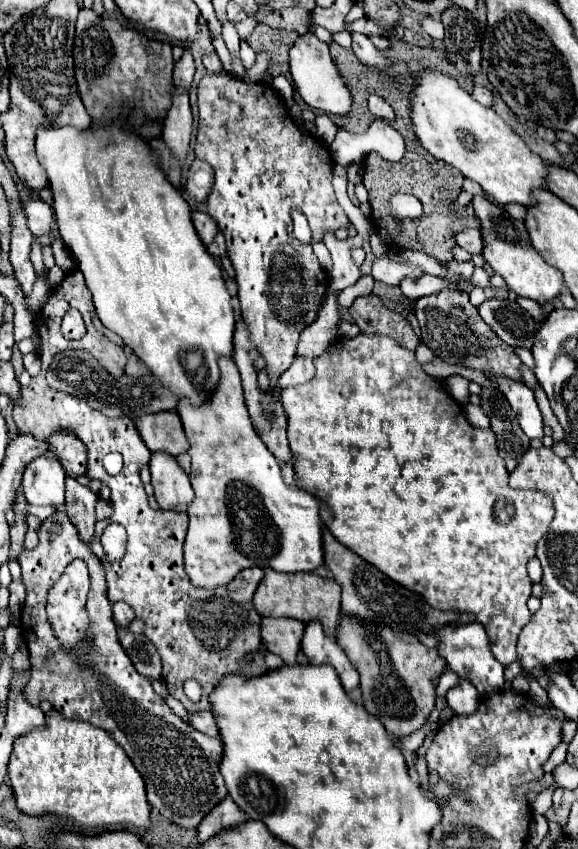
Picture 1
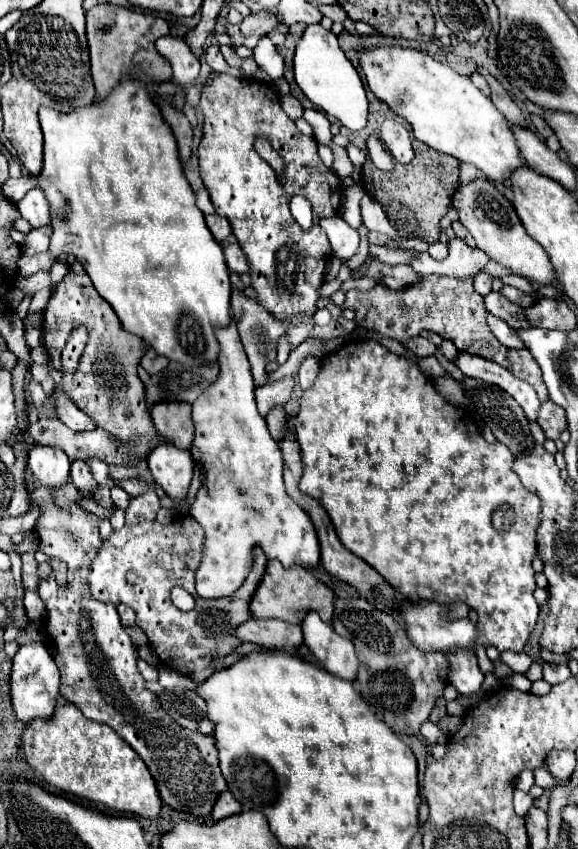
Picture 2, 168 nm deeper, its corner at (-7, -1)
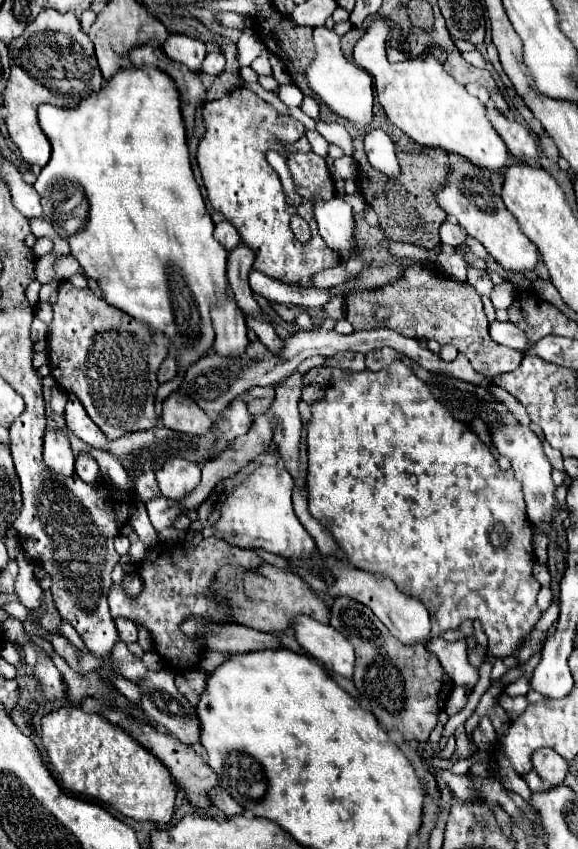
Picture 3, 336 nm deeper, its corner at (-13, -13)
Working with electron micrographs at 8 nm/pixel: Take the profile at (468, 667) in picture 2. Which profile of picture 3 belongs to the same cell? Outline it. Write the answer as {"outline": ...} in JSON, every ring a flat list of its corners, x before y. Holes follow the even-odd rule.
{"outline":[[431,637,429,643,425,643,427,651,433,653,447,675,455,681,455,685,465,685,465,687,475,687,479,679,479,671,467,661,467,641,455,641,449,643,441,637]]}

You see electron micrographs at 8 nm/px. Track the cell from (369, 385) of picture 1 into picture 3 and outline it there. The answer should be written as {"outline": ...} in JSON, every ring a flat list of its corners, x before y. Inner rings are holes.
{"outline":[[393,361,389,367,381,371,361,371,361,373,349,373,347,377,335,385,331,385,325,393,323,401,317,401,311,405,311,423,307,425,307,501,309,501,309,513,327,527,327,531,333,535,335,543,343,549,349,563,353,563,359,569,381,573,393,579,393,583,401,591,417,597,425,603,426,608,433,616,431,620,431,632,433,636,455,629,464,620,479,620,487,637,489,637,489,649,493,657,507,657,513,655,517,645,531,633,535,623,541,617,541,611,537,607,537,593,541,589,539,581,533,577,533,545,531,535,533,529,525,515,525,501,521,493,521,483,513,477,513,471,501,473,491,449,463,423,453,419,453,415,429,393,429,387,415,377,411,367,407,367,403,361]]}

